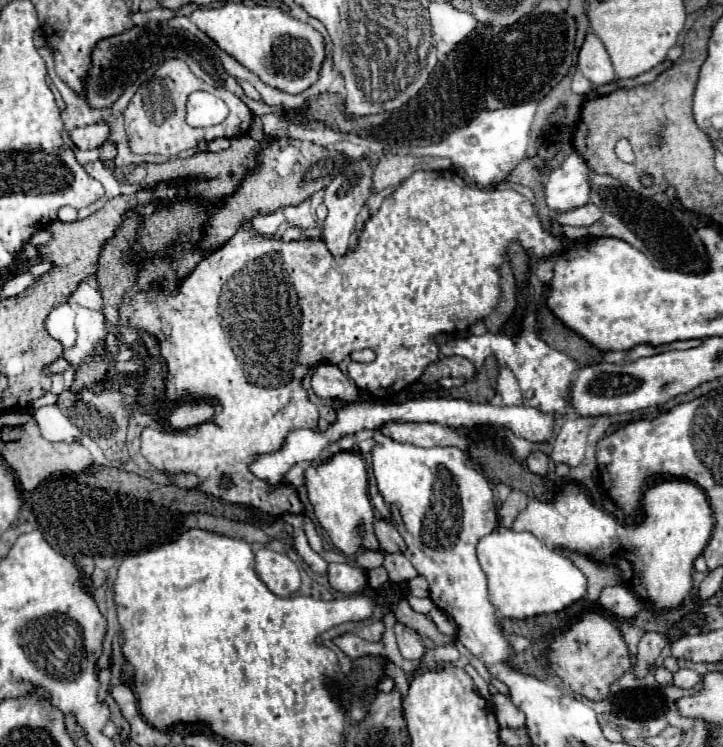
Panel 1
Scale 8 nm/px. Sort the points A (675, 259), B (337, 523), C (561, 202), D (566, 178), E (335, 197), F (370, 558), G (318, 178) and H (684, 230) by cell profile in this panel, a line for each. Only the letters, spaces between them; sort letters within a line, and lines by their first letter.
A H
B
C D
E
F
G

